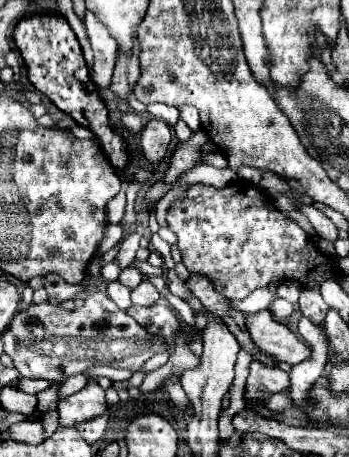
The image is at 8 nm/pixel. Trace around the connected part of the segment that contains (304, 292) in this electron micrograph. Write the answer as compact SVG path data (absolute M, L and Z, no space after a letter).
M303 287L301 289L301 297L299 297L299 309L305 317L313 319L313 323L323 325L325 319L325 311L329 311L329 305L323 301L319 289L311 289L311 287Z

